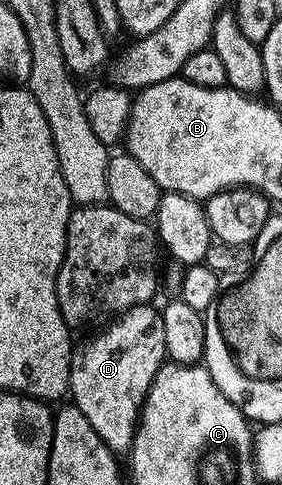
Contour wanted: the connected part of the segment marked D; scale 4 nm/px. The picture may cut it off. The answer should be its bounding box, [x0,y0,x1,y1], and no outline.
[68,305,167,453]

